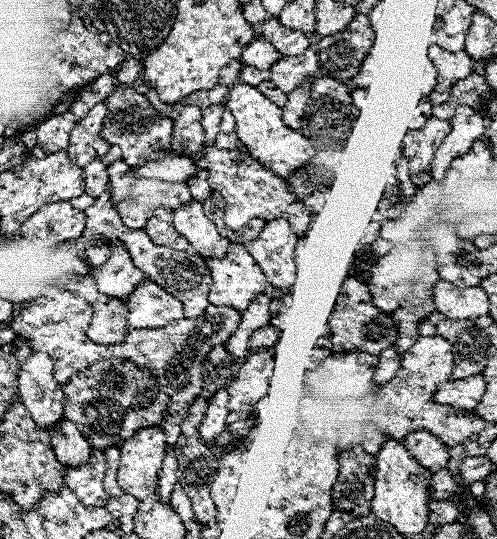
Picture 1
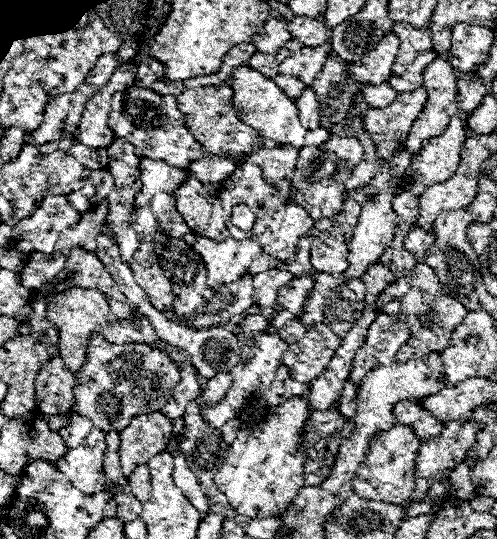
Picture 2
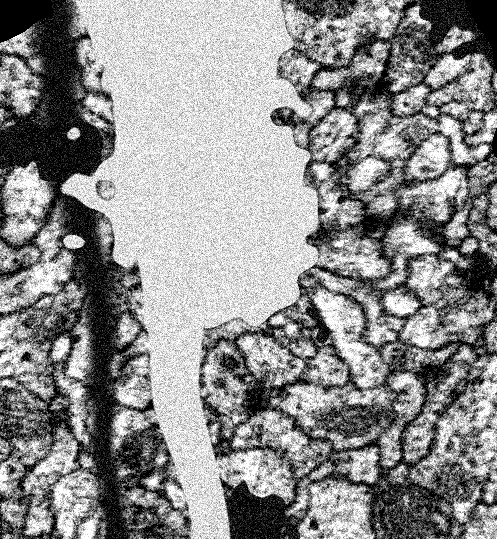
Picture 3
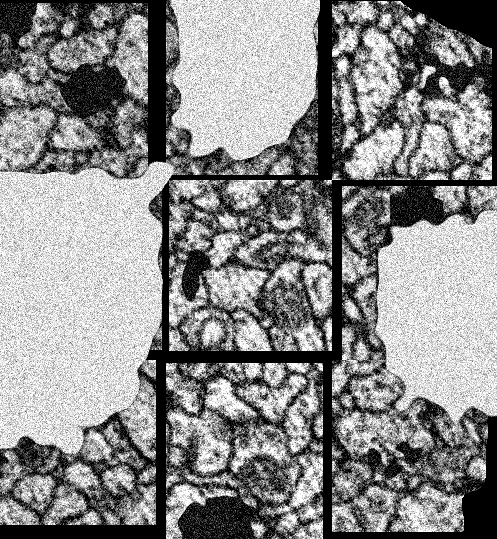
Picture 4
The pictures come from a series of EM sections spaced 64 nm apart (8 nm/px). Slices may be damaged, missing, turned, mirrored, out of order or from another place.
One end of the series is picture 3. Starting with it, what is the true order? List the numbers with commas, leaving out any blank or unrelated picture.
3, 2, 4, 1

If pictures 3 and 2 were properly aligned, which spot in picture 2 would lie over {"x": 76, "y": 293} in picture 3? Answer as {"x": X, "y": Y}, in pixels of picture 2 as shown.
{"x": 369, "y": 354}

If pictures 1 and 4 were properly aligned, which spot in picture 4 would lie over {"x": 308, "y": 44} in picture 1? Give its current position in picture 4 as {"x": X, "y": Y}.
{"x": 65, "y": 469}

